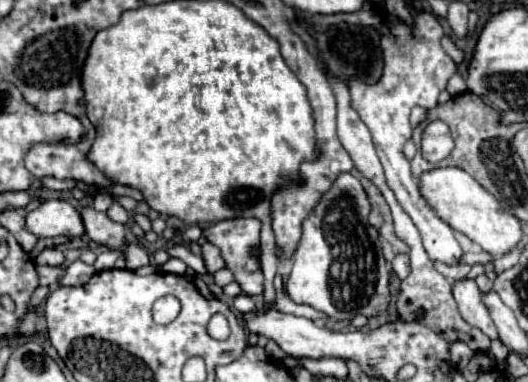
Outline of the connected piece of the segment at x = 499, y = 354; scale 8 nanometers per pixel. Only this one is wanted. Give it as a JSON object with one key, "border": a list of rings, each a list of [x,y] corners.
{"border":[[[500,340],[491,341],[488,356],[490,356],[492,360],[504,360],[504,358],[507,357],[508,353],[509,349]]]}

